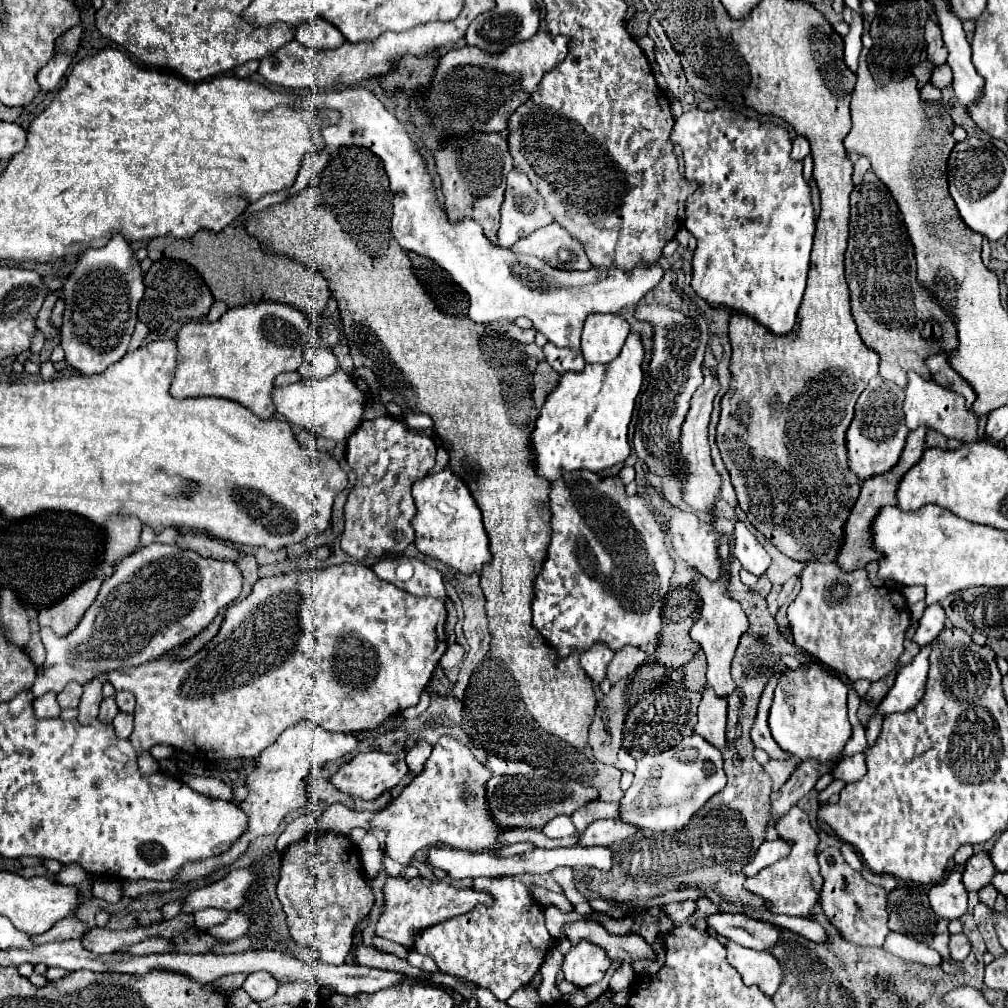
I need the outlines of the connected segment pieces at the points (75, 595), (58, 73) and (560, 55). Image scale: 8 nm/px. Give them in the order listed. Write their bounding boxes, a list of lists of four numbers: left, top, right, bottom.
[[38,579,102,635],[38,51,74,91],[406,31,570,153]]

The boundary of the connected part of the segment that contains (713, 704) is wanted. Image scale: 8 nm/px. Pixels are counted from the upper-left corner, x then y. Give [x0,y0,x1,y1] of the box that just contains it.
[694,689,726,749]

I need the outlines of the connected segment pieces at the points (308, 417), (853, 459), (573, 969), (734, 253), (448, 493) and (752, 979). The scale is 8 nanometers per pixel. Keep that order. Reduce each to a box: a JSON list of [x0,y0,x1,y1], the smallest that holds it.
[[272,369,366,443],[846,377,910,479],[564,941,610,987],[670,107,816,335],[412,467,492,573],[726,943,784,995]]

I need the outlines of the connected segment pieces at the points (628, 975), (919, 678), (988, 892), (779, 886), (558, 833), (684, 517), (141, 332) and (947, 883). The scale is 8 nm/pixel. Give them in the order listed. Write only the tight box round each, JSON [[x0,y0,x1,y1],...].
[[609,965,634,993],[874,645,930,715],[978,885,998,907],[744,807,822,917],[542,815,576,837],[646,487,736,581],[128,321,148,351],[928,873,968,919]]

